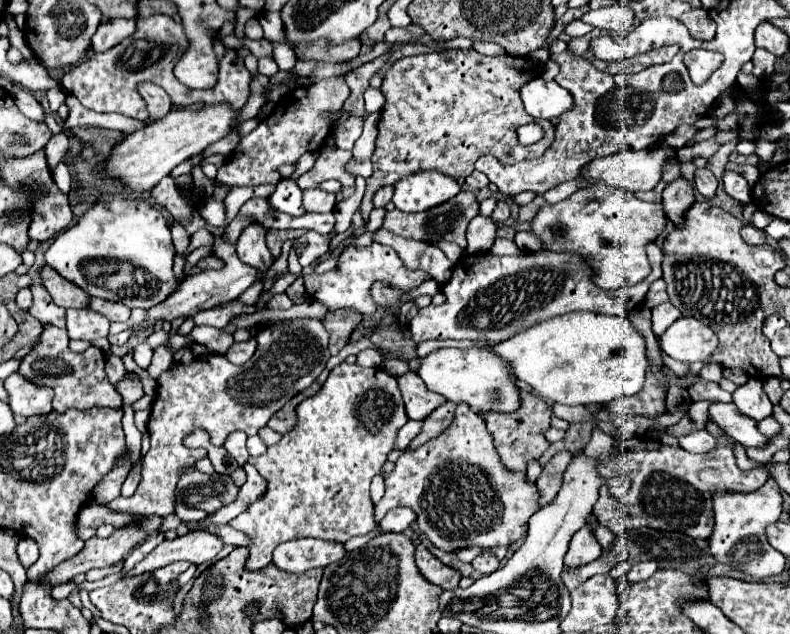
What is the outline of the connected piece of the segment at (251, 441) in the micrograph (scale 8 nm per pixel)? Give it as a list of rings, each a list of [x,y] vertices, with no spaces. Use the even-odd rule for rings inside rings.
[[[255,435],[255,437],[249,437],[247,439],[247,451],[249,451],[249,455],[253,455],[253,457],[259,457],[259,455],[263,455],[265,453],[265,443]]]

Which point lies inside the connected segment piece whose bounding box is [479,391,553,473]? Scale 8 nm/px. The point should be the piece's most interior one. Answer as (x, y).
(519, 437)

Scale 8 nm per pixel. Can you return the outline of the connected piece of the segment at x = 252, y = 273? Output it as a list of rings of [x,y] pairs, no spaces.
[[[215,235],[215,249],[219,249],[221,253],[221,259],[225,261],[225,267],[221,271],[201,271],[197,275],[189,275],[183,279],[183,283],[179,285],[179,289],[175,289],[175,293],[171,293],[163,303],[155,305],[151,311],[149,311],[149,317],[135,325],[133,329],[143,329],[147,325],[155,325],[155,321],[163,319],[163,321],[171,321],[175,317],[189,317],[189,315],[195,315],[197,311],[203,311],[203,309],[211,309],[215,307],[217,303],[229,303],[233,299],[237,299],[247,287],[251,287],[257,279],[259,279],[259,271],[253,269],[251,265],[239,261],[237,253],[233,247],[229,247],[227,243],[223,243],[221,237]]]

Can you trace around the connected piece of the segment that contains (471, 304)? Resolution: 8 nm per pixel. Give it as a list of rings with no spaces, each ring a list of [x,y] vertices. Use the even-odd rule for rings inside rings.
[[[647,243],[647,259],[651,273],[635,287],[607,291],[591,281],[591,265],[579,255],[539,249],[513,257],[495,257],[491,253],[469,255],[453,269],[453,277],[443,285],[447,301],[439,307],[419,309],[409,329],[413,339],[471,339],[471,341],[505,341],[529,327],[571,311],[595,311],[607,315],[627,315],[643,305],[649,283],[661,277],[663,253],[655,243]],[[567,259],[567,261],[565,261]]]

